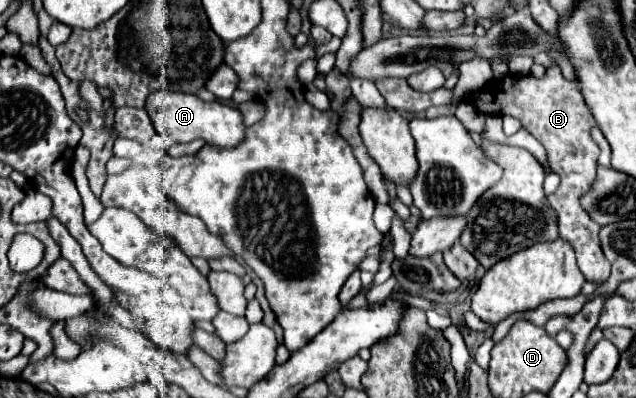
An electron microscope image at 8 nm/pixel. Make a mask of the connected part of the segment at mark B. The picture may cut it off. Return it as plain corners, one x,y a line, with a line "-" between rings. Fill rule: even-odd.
554,65
550,69
546,69
546,75
542,79
534,79
534,77
516,77
516,75
508,75
504,77
502,81
498,81
494,87
490,89
482,89
478,91
474,97
472,97
474,105
478,111
482,113
490,113
490,115
500,115
500,113
510,113
514,117
518,117
522,121
522,127
528,129
546,149
546,155
548,155
548,165
554,173
560,175
562,183
560,183
560,189
554,191
552,195
548,195
548,203
552,205
552,209
558,213
558,225
560,225
560,237
570,241
570,245
574,247
576,251
576,261
578,261
578,267
580,271
584,273
584,277
588,281
598,281
598,283
604,283
610,275
610,263
608,259
602,255
602,245
598,243
598,223
594,223
590,219
590,215
586,215
586,209
582,209
580,205
580,199
582,195
586,195
586,191
590,191
590,185
594,185
594,179
596,179
596,171
598,171
598,145
590,139
590,129
596,125
594,117
590,115
578,87
574,81
568,81
562,73
560,73
560,67

